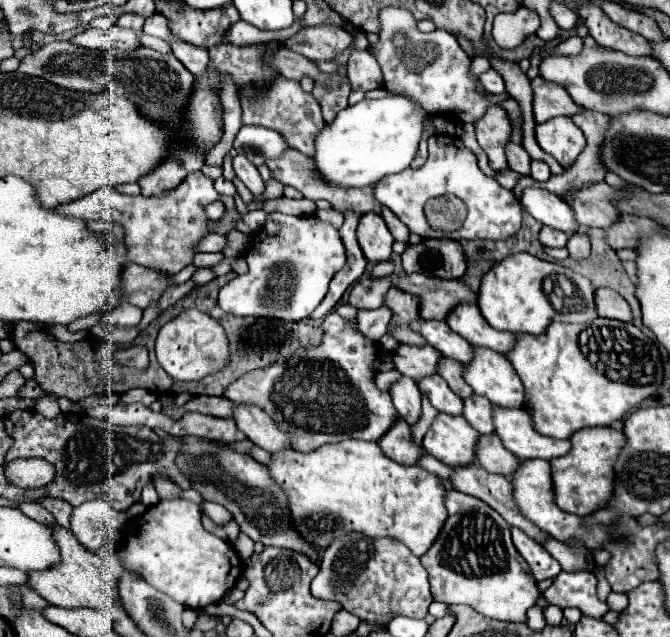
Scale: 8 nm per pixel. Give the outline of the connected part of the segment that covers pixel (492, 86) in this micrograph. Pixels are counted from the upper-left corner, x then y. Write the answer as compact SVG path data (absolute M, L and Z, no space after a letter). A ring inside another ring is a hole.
M496 70L484 72L484 74L480 76L480 82L484 84L486 92L490 92L490 94L504 94L504 92L506 92L504 80L502 80L502 76L500 76Z

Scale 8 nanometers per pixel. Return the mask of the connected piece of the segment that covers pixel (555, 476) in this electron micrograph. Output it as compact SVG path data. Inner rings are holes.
M582 428L570 436L572 448L566 456L554 458L550 462L552 466L552 488L554 498L558 502L558 508L564 512L572 512L578 516L590 514L594 508L604 506L612 496L612 478L614 478L614 460L624 446L624 434L622 430L614 428Z

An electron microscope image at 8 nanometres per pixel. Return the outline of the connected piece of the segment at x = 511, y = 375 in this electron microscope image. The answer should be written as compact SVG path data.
M474 346L470 364L464 364L464 380L476 394L504 408L522 408L524 386L504 354Z

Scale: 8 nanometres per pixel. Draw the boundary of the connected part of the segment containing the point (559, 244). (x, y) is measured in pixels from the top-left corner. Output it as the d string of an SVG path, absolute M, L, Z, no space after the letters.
M544 226L540 230L540 242L544 246L548 246L548 248L564 248L566 242L568 242L568 236L566 236L566 232L560 232L560 230Z

